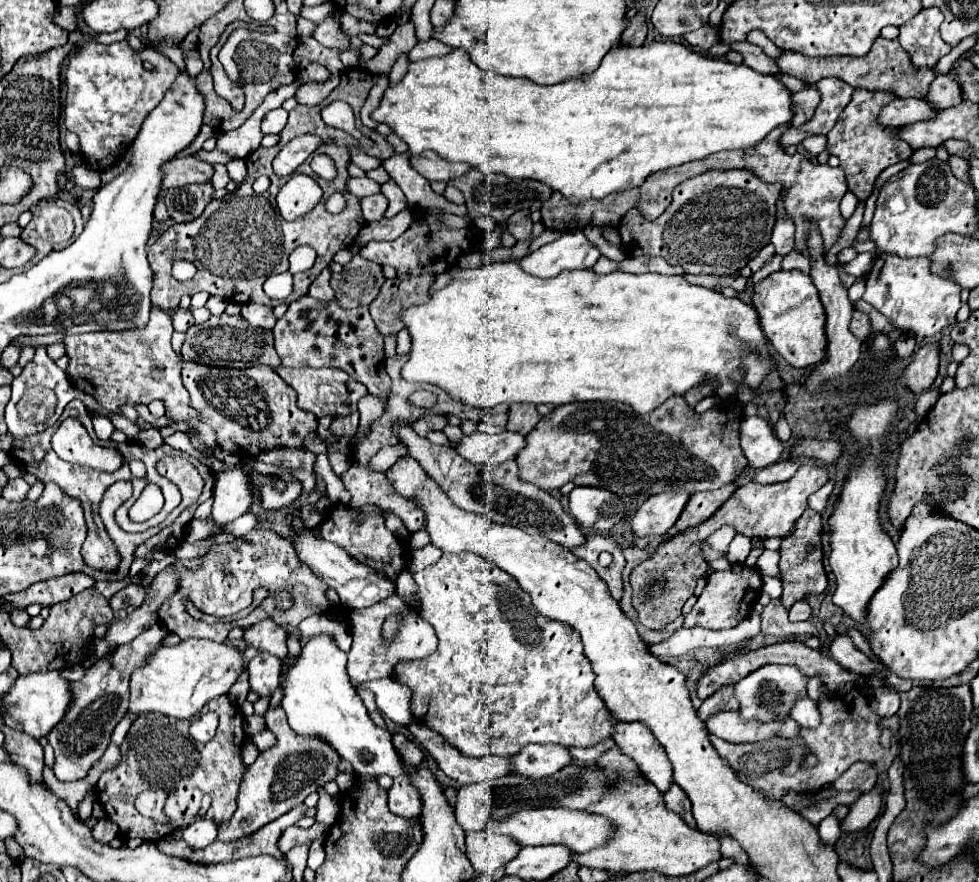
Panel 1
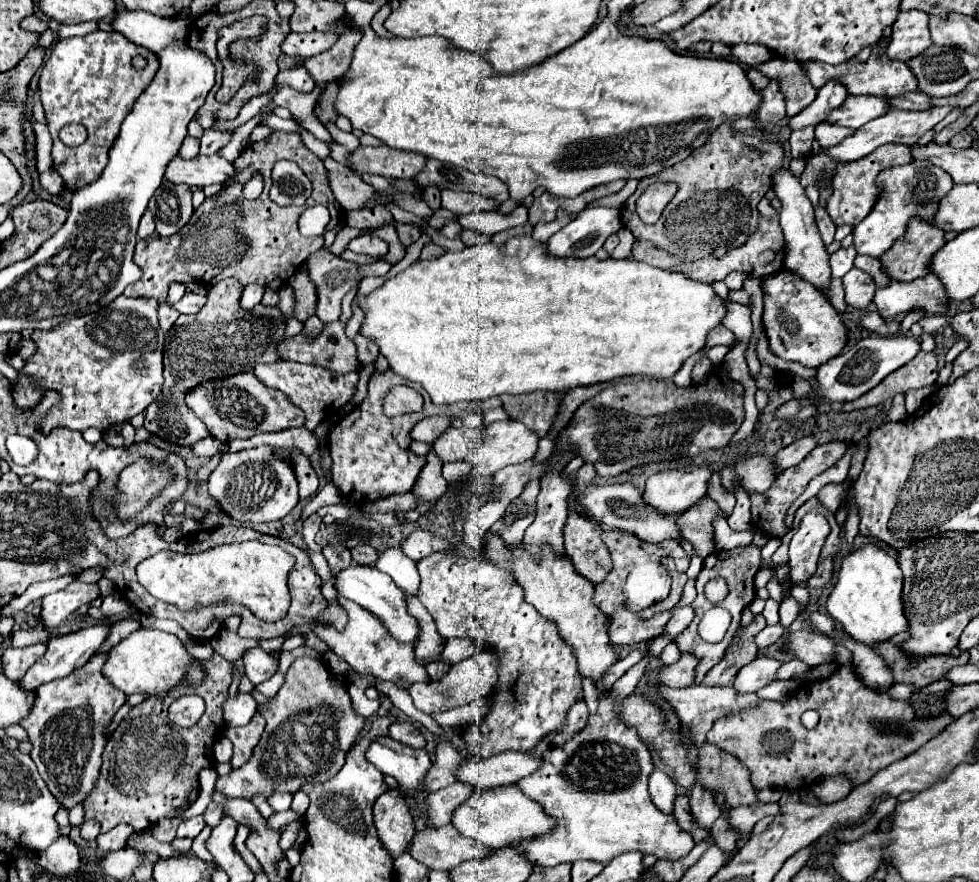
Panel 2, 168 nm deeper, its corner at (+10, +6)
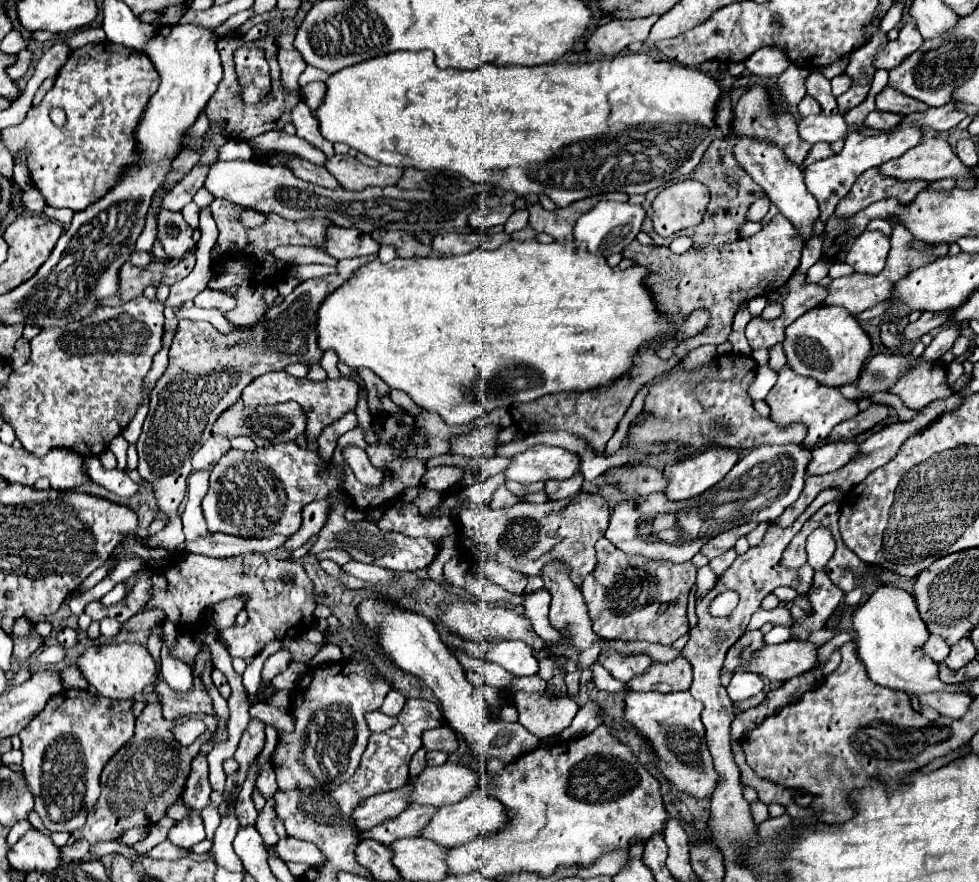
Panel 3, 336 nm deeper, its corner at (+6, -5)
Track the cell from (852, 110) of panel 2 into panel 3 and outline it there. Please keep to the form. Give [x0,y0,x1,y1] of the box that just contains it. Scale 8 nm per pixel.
[798,114,852,144]

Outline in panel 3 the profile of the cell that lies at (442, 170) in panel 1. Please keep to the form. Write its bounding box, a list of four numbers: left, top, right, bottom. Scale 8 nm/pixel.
[324,156,404,190]

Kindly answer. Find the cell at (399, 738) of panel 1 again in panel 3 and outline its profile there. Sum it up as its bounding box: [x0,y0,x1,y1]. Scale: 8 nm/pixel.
[422,726,458,752]

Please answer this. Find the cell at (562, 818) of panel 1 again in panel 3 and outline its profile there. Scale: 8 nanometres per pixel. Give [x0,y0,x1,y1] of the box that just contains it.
[422,790,508,848]

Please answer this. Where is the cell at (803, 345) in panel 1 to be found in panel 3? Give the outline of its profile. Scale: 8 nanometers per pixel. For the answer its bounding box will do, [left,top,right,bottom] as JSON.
[784,306,870,386]

